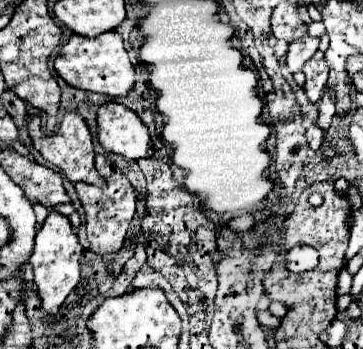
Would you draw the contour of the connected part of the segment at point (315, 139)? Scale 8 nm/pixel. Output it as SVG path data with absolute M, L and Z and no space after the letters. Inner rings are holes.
M314 124L306 130L306 138L308 138L308 144L310 144L312 150L320 148L322 136L324 136L324 131Z

